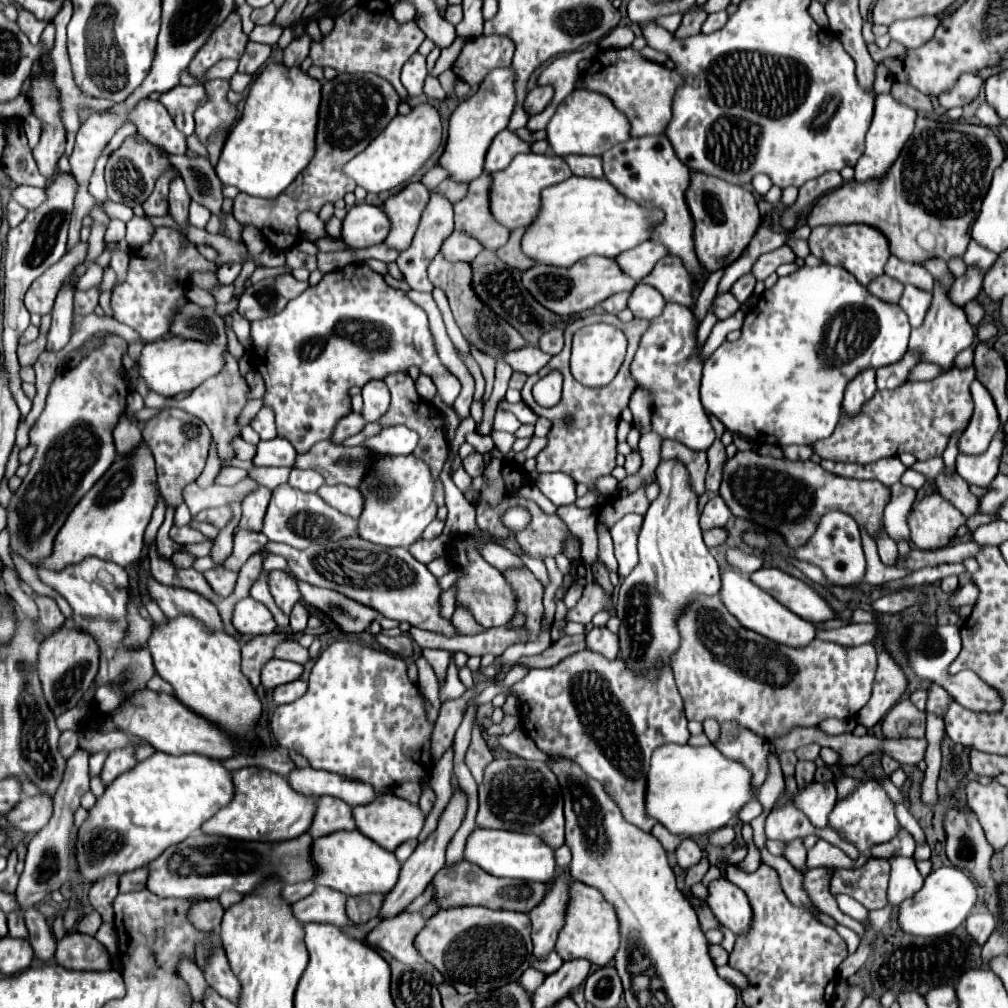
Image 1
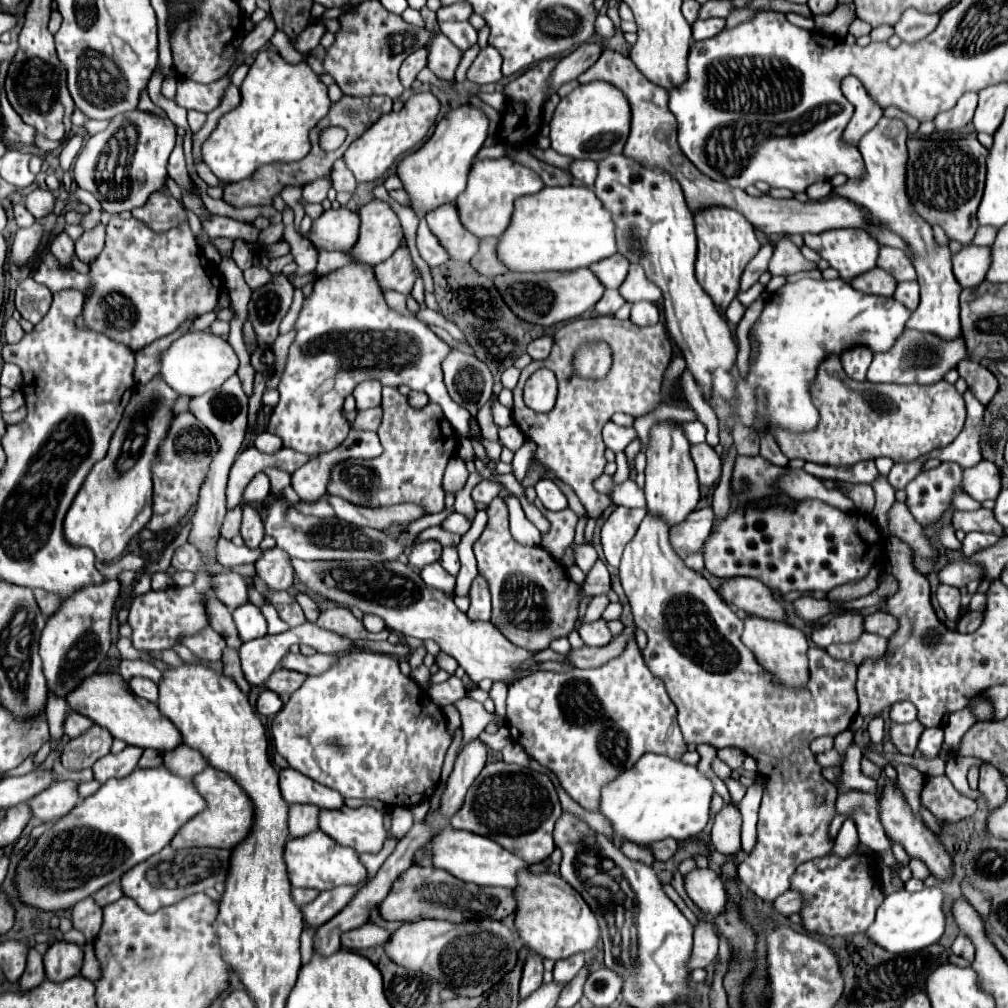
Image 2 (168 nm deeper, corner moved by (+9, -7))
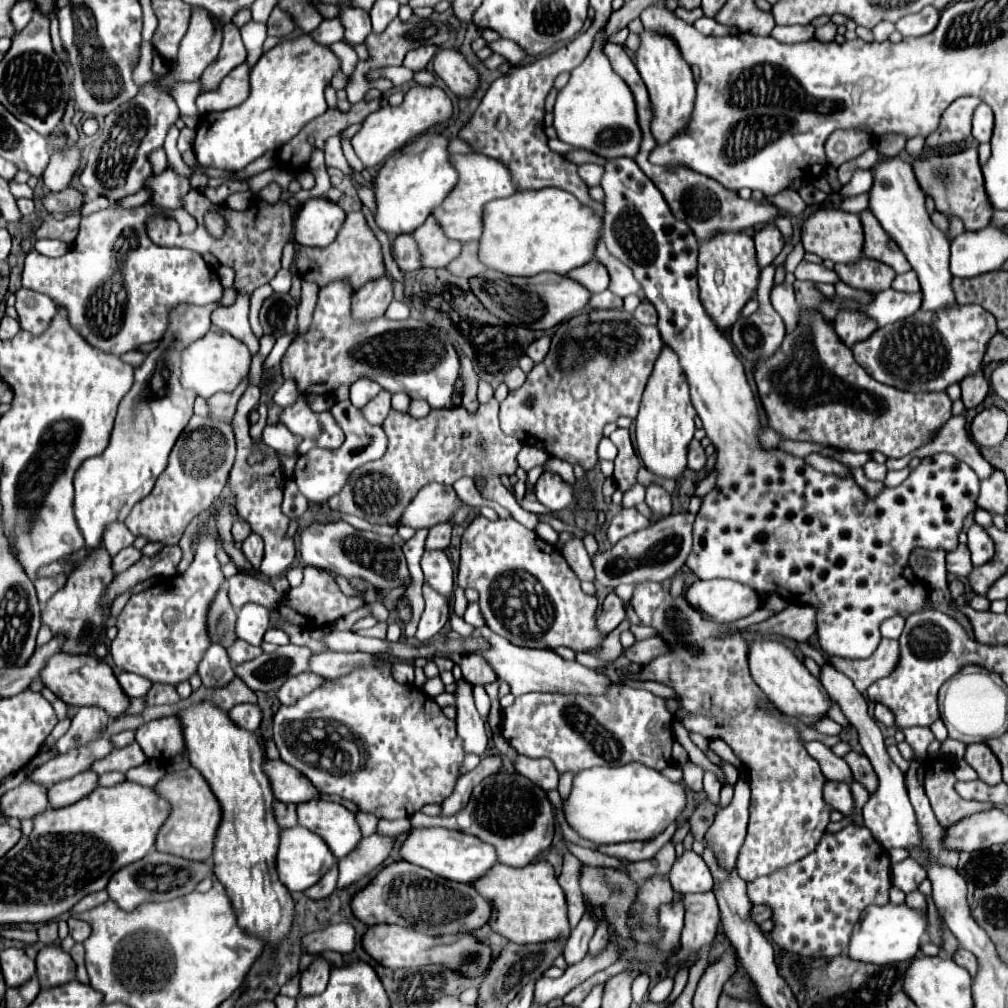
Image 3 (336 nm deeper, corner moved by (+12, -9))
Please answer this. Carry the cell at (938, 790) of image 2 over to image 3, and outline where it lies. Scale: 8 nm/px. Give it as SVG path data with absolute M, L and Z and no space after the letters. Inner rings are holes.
M930 771L924 779L924 791L932 803L932 811L942 827L952 827L962 817L980 813L988 809L988 803L966 801L954 791L954 773L952 771Z

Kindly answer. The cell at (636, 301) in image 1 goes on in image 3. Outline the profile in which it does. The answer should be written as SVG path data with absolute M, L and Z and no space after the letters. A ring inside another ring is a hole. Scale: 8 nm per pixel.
M646 299L636 307L634 317L636 317L636 321L640 321L642 325L656 325L656 321L658 321L658 315L656 315L654 305L652 305L650 301L646 301Z

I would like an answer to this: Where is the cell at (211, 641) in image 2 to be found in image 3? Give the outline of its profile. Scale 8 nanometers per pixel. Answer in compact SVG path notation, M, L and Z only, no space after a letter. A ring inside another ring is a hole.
M212 643L208 647L208 651L204 653L200 665L198 665L198 673L202 677L202 683L206 687L218 687L218 685L226 685L232 677L232 663L226 655L226 649L222 645Z

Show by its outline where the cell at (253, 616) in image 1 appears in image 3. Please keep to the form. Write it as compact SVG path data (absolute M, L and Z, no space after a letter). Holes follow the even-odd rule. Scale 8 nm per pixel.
M244 605L238 611L236 635L238 635L238 639L244 639L246 643L260 647L268 625L270 625L270 621L268 621L268 609L266 607L262 607L262 605Z

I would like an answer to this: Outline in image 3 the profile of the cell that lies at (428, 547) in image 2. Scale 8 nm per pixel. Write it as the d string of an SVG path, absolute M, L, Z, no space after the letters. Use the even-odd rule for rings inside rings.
M438 523L438 525L434 525L428 531L426 549L448 549L450 535L452 535L452 525L450 523Z

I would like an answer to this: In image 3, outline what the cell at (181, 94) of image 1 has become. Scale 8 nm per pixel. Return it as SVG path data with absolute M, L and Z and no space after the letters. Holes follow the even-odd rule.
M246 63L232 69L224 77L224 81L220 81L218 89L206 91L198 97L198 101L196 101L198 111L204 115L204 113L212 113L212 111L226 111L226 109L240 105L250 93L248 73L250 73L250 67Z

